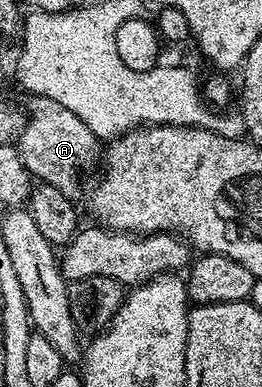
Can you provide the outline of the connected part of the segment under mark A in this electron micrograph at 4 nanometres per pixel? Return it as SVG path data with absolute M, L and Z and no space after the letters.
M34 96L31 101L26 125L16 141L24 166L35 181L56 186L56 190L65 196L77 197L78 175L97 160L99 163L100 141L80 118L76 118L76 114L72 114L72 110L60 106L60 102L52 102L47 96Z

